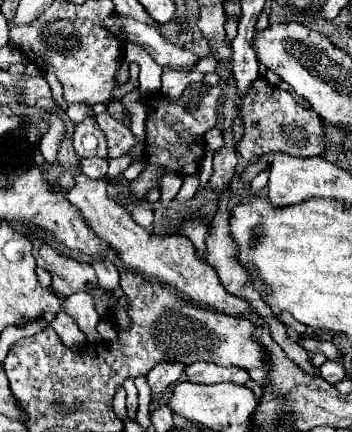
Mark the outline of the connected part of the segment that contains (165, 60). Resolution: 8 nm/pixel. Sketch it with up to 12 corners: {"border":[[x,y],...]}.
{"border":[[124,21],[130,41],[158,65],[190,69],[198,57],[168,43],[152,25]]}

